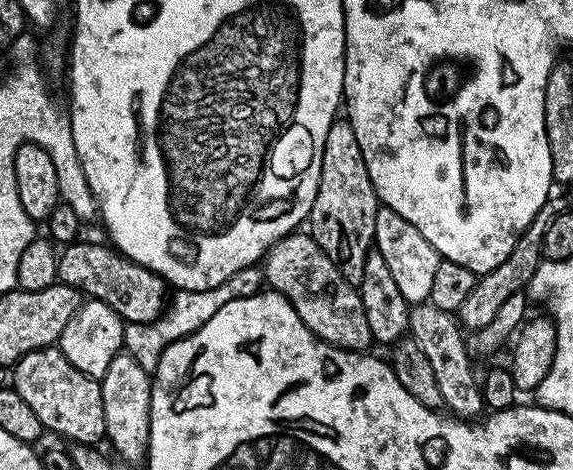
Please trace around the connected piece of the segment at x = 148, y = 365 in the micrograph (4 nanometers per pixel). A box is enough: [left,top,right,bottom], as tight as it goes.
[122,266,264,372]

